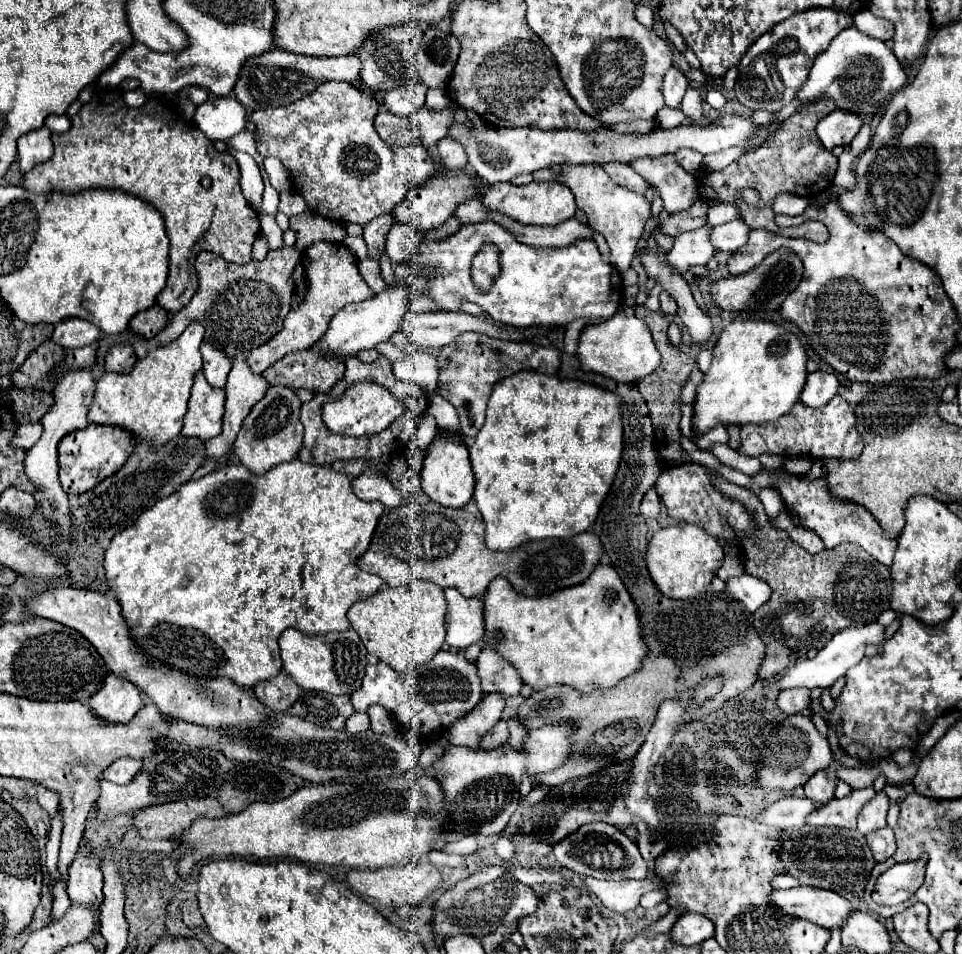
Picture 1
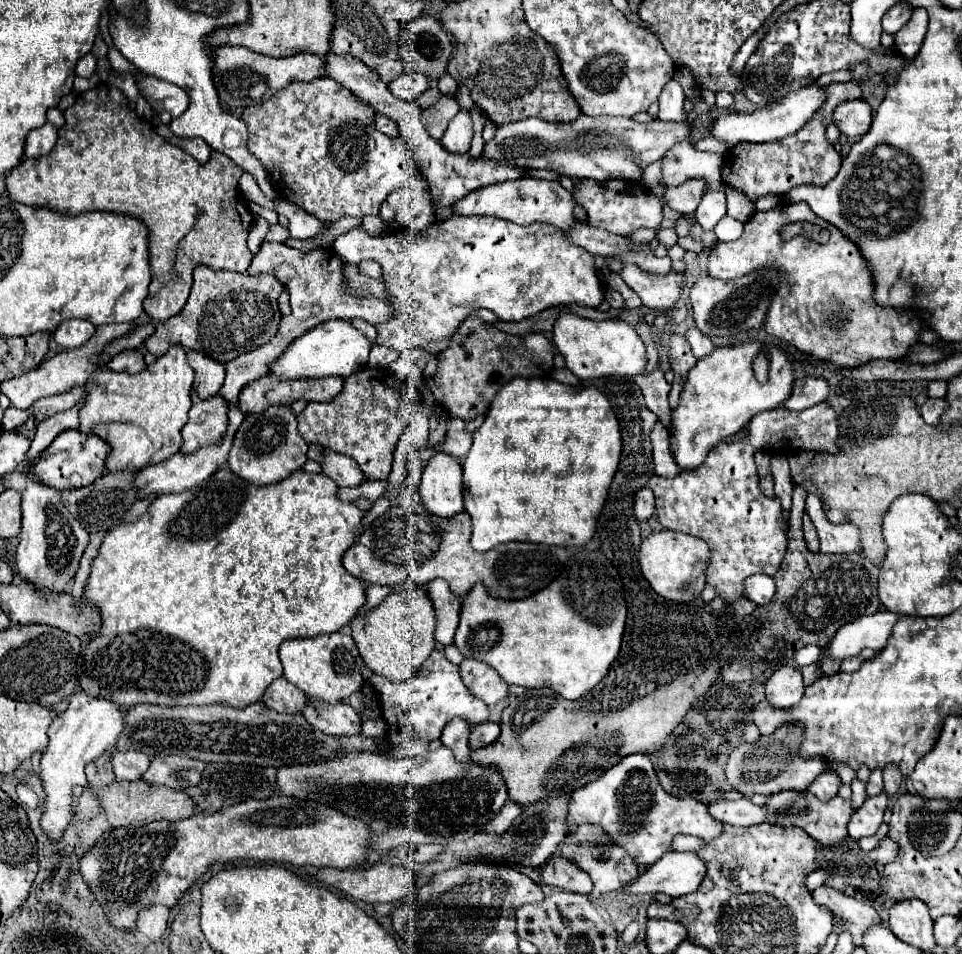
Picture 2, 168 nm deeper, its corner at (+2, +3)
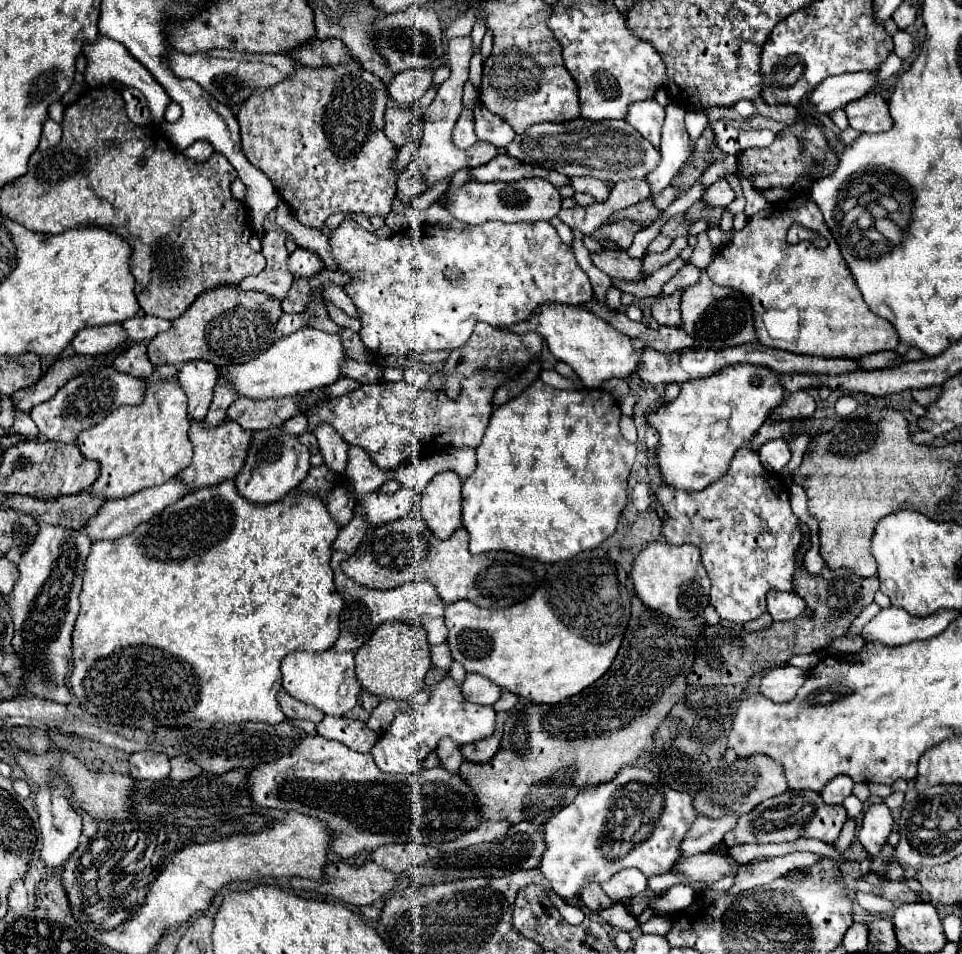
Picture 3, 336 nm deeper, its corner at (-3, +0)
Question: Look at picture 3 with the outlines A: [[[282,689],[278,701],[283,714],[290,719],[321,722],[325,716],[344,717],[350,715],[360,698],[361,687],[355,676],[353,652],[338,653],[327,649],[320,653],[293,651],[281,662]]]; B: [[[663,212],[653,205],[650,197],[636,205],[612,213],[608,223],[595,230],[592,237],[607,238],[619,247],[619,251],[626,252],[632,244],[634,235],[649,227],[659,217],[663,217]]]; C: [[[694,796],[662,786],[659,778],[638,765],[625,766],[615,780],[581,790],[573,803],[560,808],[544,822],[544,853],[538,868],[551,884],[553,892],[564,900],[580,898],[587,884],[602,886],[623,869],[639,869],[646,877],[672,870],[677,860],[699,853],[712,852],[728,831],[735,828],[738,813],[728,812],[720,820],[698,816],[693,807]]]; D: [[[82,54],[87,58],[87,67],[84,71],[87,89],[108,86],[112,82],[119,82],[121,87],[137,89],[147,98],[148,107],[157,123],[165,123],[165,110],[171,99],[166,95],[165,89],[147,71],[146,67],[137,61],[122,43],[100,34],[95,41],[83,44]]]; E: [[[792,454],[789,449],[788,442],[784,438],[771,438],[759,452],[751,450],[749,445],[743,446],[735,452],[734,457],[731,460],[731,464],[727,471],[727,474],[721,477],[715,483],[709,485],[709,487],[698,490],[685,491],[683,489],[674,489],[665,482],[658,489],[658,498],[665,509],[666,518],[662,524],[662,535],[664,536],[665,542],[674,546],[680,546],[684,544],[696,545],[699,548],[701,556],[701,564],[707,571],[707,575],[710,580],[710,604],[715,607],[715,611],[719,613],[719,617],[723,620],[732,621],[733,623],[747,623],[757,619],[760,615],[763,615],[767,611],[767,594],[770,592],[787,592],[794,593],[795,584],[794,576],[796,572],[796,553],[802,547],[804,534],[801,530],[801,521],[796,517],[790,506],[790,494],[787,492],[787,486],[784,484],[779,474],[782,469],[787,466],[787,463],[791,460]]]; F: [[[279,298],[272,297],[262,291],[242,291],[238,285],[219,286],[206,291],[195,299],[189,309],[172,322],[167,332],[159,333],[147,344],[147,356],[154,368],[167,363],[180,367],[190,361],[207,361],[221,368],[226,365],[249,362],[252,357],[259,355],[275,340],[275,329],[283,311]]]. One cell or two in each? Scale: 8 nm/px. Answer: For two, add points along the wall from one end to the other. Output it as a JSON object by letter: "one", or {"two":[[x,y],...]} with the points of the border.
{"A":{"two":[[282,689],[297,700],[301,700],[306,704],[312,704],[325,715]]},"B":{"two":[[609,221],[627,217],[634,219],[644,227]]},"C":{"two":[[698,816],[678,844],[680,857]]},"D":"one","E":{"two":[[758,452],[757,455],[760,463],[772,473],[778,475]]},"F":"one"}

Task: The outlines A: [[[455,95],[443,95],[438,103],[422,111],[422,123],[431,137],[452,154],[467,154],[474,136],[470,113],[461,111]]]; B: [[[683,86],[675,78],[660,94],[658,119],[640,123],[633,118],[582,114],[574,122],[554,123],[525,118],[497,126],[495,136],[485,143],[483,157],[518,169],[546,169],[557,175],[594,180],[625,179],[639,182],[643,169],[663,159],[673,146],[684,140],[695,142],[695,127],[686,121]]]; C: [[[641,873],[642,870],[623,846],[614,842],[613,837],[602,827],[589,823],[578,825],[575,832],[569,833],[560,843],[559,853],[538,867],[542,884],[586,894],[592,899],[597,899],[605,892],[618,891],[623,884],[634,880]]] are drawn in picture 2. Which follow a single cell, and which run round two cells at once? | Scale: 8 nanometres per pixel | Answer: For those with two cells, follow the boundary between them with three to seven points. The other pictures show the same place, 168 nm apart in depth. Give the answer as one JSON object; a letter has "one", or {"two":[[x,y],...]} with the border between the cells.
{"A":{"two":[[461,111],[449,122],[439,140]]},"B":{"two":[[658,119],[672,121],[685,121]]},"C":{"two":[[558,854],[577,865],[589,877],[592,883],[592,891],[588,894]]}}

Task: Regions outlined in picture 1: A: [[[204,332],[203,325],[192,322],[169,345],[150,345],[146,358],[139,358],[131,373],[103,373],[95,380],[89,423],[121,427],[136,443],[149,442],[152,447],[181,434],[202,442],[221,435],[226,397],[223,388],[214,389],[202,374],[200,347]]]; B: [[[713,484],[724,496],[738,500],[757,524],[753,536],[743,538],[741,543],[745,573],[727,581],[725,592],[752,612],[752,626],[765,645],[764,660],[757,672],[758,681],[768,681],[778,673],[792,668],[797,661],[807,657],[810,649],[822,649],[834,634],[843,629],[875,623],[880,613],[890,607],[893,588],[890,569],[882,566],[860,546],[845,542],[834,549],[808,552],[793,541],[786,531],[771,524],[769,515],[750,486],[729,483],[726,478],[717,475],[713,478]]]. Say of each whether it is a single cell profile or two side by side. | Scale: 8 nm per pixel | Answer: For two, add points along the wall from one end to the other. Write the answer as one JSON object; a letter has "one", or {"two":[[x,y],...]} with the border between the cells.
{"A":{"two":[[200,371],[193,377],[186,412],[182,417],[181,433]]},"B":{"two":[[745,572],[747,571],[753,576],[761,578],[771,589],[769,597],[752,612]]}}

